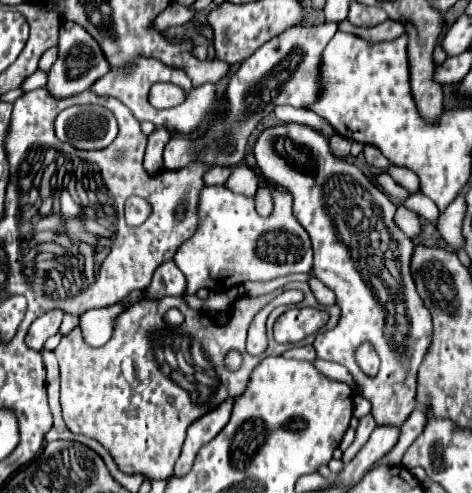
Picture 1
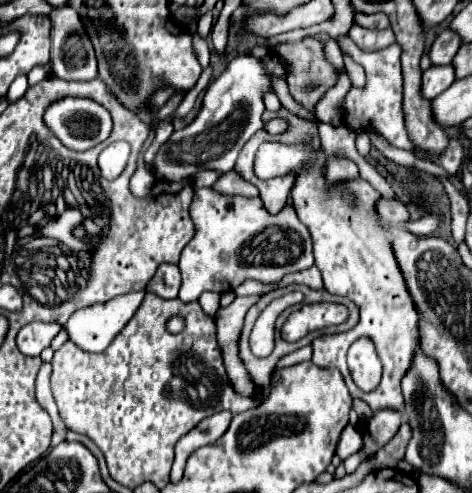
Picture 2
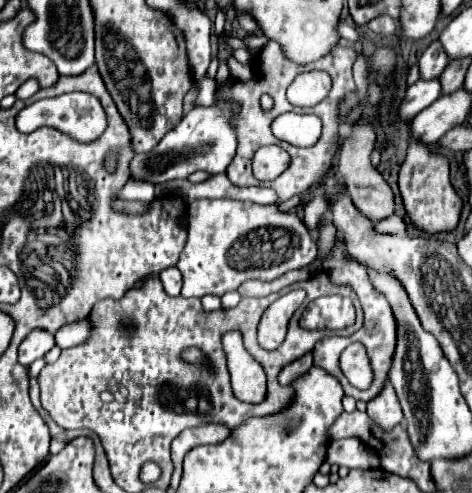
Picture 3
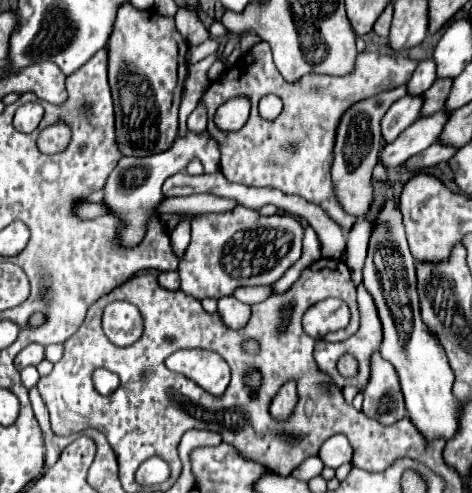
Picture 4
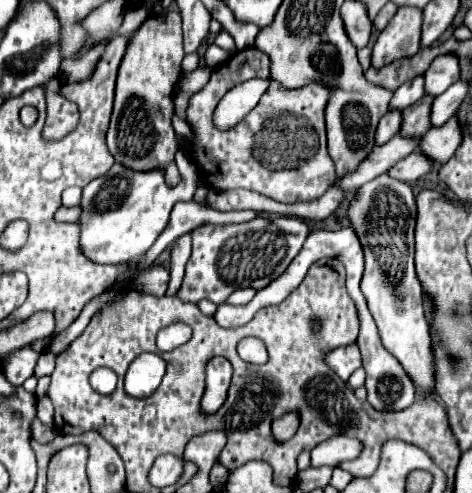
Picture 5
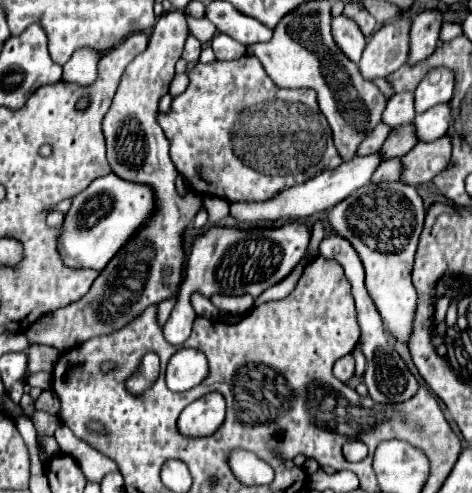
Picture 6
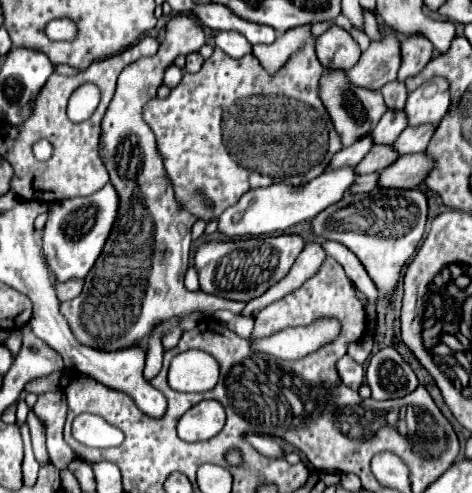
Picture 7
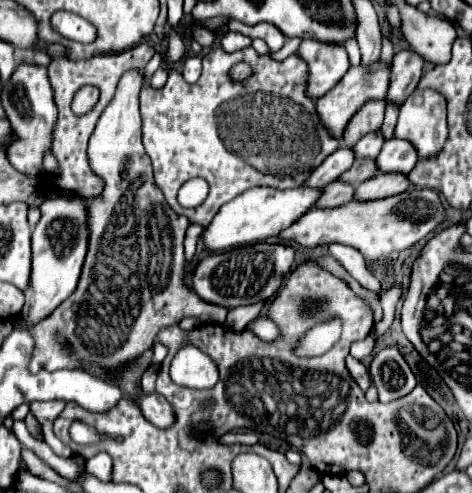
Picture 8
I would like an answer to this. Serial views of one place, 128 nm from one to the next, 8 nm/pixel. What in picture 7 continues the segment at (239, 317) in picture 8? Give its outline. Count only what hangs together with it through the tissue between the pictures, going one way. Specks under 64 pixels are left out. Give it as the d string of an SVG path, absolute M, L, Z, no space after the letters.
M308 242L308 244L304 246L302 254L298 256L298 260L294 262L292 270L288 272L288 276L282 278L282 280L280 280L278 284L274 284L272 288L268 288L262 296L250 300L250 302L246 304L246 308L244 308L242 314L254 318L262 308L266 308L268 304L272 304L276 298L282 298L284 294L288 294L288 292L292 292L294 288L298 288L306 278L312 276L312 272L316 272L316 270L320 268L324 256L326 256L326 254L324 254L324 250L322 250L322 246L320 246L318 242Z

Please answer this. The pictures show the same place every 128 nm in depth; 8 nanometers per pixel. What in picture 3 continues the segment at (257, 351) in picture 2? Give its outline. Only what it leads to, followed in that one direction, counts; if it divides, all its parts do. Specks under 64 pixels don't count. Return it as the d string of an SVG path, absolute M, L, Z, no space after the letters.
M292 290L268 306L258 324L258 344L264 350L274 350L282 344L282 334L286 334L288 320L300 308L302 300L304 290Z

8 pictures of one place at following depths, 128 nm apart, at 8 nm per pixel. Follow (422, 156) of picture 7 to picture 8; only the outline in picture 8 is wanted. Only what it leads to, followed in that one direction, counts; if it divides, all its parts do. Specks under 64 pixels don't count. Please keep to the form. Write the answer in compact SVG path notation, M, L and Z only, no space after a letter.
M390 172L390 174L378 174L366 182L362 182L356 188L356 200L376 200L376 198L386 198L400 194L408 190L410 180L408 176L400 176L400 172Z

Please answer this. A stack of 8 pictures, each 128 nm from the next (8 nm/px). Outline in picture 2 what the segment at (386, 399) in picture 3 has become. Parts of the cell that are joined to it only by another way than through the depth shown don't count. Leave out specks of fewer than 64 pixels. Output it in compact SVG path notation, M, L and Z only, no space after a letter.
M394 410L374 412L374 416L368 422L366 434L364 434L362 450L352 454L350 458L346 458L344 461L346 473L351 474L355 472L368 456L378 452L384 444L388 444L394 438L394 434L398 432L400 424L402 424L402 414L400 412L394 412Z

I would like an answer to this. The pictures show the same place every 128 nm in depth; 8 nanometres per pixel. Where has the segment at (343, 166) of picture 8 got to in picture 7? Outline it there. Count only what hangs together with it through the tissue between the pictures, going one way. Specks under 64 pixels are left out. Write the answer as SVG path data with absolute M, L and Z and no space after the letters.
M364 136L356 140L356 144L342 148L330 162L330 168L340 168L340 166L356 166L372 148L372 136Z

